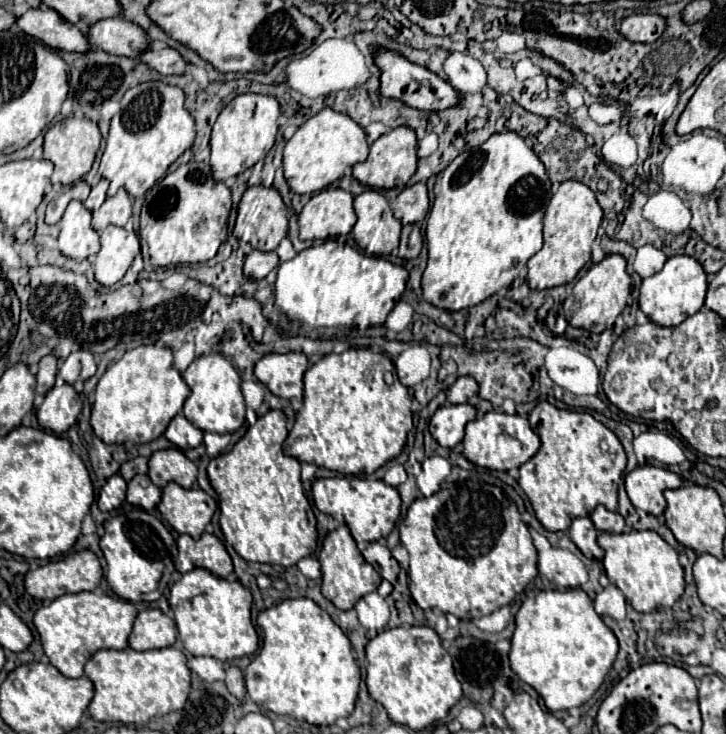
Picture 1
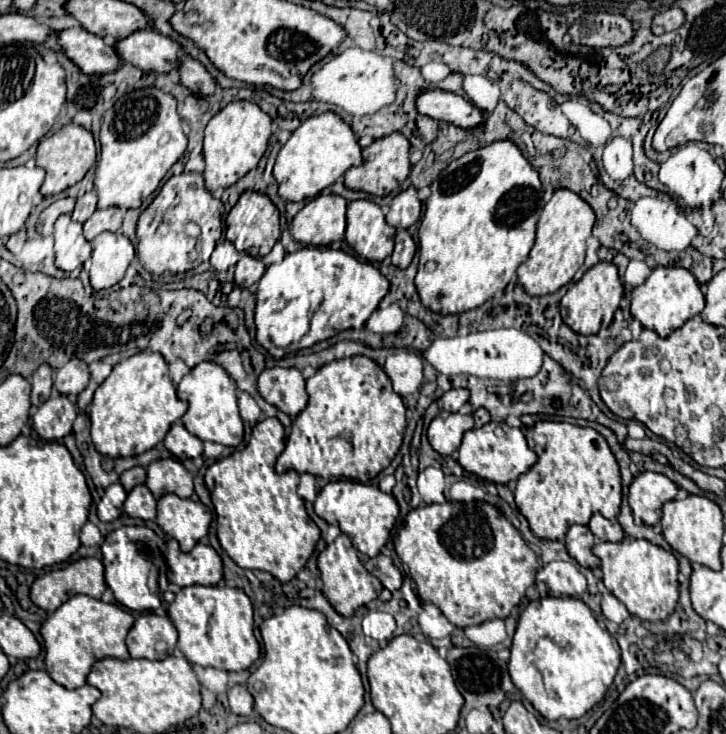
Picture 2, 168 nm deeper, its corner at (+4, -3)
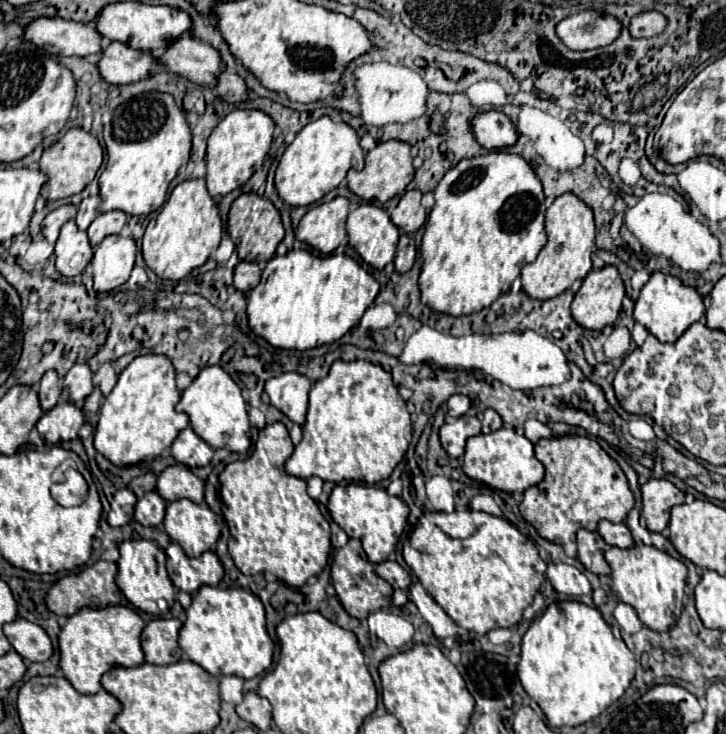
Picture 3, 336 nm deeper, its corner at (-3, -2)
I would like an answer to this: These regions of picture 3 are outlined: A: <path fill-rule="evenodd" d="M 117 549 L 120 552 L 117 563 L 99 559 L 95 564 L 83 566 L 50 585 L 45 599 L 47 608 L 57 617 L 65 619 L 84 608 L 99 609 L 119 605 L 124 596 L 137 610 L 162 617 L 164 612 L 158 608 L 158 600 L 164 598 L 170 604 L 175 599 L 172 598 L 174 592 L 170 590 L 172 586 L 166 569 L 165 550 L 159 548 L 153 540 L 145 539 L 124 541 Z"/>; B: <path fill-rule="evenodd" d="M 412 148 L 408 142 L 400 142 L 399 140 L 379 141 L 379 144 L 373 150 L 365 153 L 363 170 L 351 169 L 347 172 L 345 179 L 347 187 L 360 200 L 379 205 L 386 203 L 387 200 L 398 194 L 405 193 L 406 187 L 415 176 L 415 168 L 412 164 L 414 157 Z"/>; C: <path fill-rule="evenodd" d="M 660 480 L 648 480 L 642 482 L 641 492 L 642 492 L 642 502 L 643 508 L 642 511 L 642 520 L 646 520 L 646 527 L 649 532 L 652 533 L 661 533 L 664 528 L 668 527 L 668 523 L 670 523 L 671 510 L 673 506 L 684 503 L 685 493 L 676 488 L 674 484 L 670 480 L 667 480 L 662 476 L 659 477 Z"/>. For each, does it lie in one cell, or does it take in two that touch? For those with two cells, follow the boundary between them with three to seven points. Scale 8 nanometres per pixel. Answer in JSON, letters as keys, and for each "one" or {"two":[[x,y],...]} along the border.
{"A":{"two":[[117,563],[115,582],[123,595]]},"B":"one","C":"one"}

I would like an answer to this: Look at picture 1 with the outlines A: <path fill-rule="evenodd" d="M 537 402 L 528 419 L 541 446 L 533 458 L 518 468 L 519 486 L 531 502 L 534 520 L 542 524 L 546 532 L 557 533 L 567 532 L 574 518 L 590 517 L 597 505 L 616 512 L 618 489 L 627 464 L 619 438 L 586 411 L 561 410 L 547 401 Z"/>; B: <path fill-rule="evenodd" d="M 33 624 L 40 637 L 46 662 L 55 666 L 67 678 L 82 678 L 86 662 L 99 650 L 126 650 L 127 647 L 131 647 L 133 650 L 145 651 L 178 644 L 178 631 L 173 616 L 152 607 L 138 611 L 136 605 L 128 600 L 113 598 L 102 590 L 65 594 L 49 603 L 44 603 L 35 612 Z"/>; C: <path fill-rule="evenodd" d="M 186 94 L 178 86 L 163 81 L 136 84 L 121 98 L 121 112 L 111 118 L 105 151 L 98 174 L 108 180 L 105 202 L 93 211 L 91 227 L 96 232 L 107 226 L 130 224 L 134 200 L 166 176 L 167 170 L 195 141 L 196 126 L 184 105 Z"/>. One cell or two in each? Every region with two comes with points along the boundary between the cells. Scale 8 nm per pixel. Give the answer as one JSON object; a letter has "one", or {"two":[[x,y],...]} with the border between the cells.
{"A":"one","B":{"two":[[138,611],[127,639],[129,646]]},"C":{"two":[[106,197],[113,195],[121,187],[134,199]]}}

